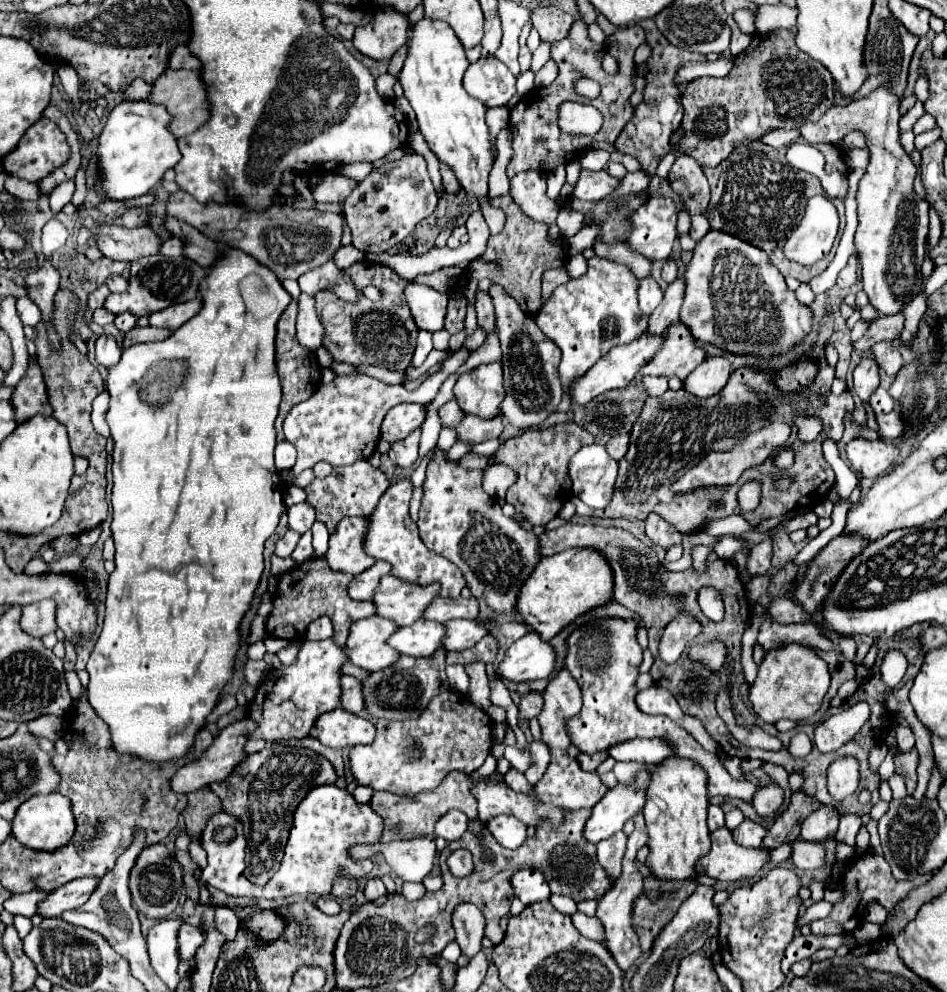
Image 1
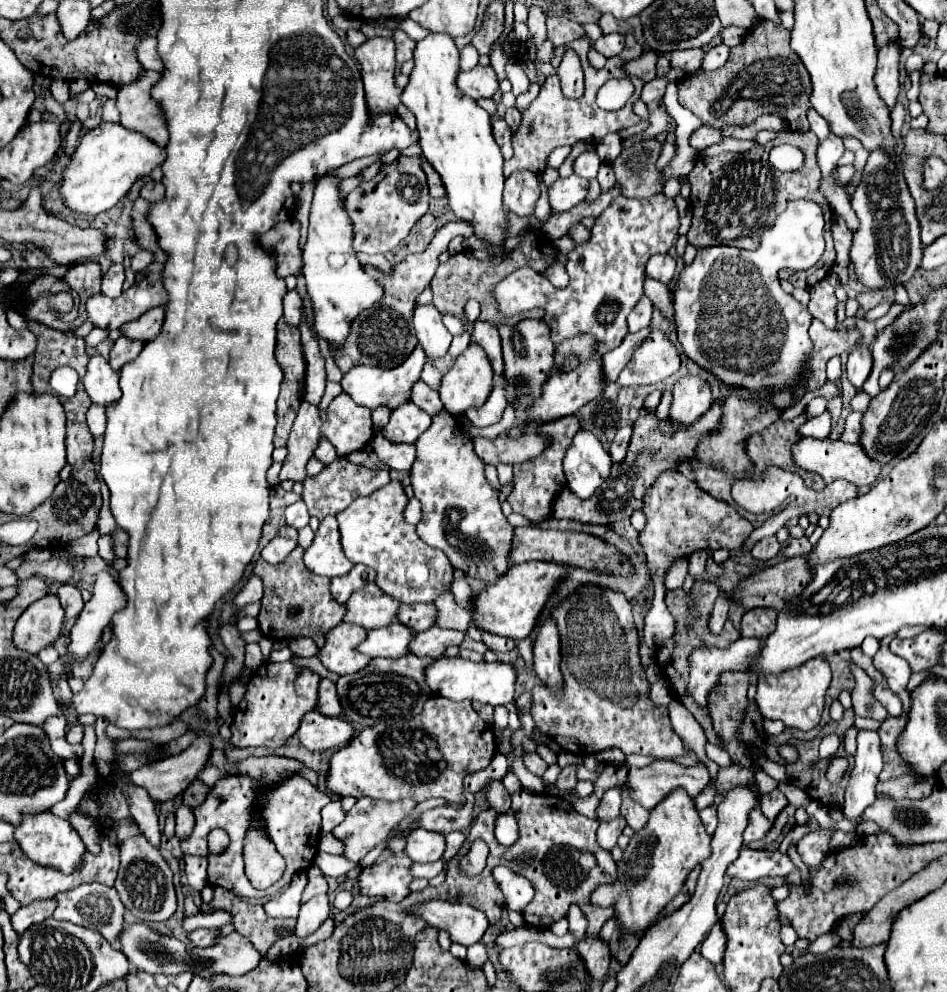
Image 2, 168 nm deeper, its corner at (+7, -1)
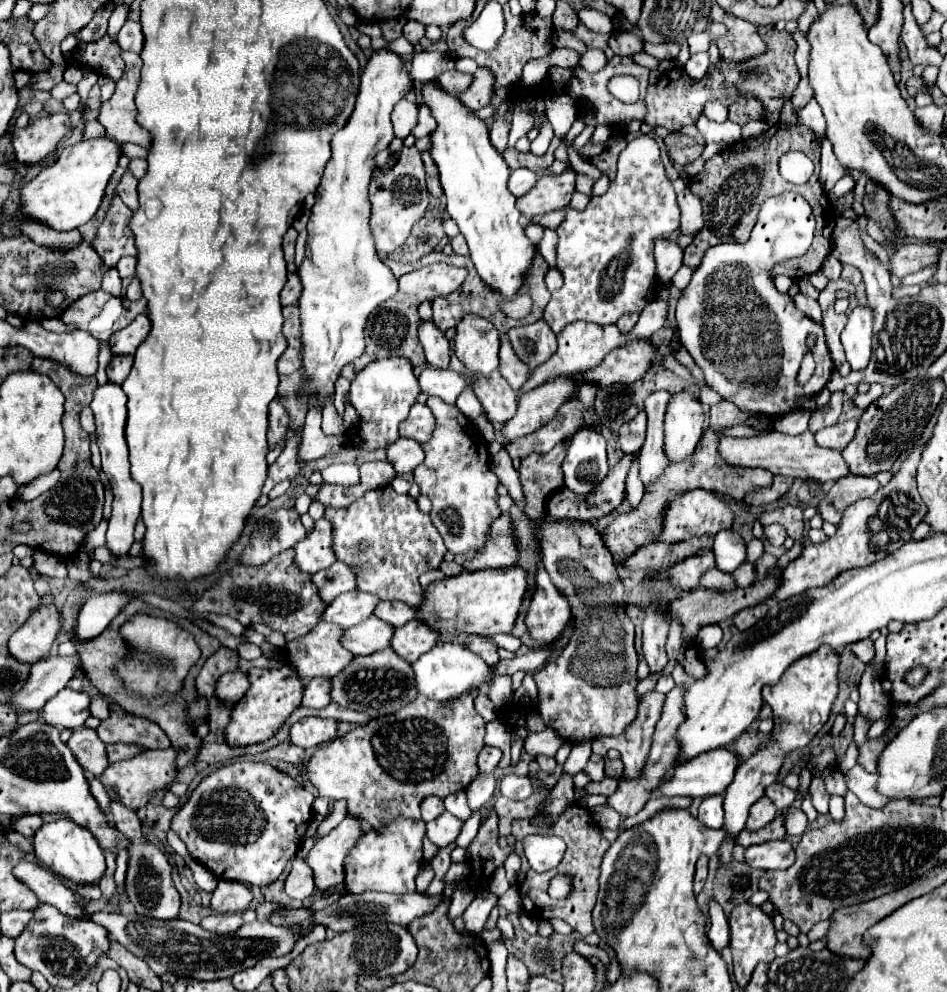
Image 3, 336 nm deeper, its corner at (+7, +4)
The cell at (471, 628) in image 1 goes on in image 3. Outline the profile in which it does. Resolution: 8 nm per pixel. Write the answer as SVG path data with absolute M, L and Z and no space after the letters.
M408 621L408 625L394 631L392 649L406 661L414 663L420 655L428 653L440 641L440 633L426 623Z

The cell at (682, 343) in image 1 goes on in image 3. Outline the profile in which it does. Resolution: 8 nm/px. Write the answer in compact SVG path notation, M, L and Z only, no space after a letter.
M632 341L604 357L604 361L596 367L580 375L580 379L598 381L598 385L634 385L646 377L650 365L656 357L656 347L644 341Z

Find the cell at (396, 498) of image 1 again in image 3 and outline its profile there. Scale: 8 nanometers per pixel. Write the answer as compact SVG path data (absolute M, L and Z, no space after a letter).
M386 485L364 493L348 507L326 509L324 517L330 519L334 527L334 553L338 561L344 561L352 569L356 569L362 577L358 585L360 591L374 593L382 601L404 601L408 605L420 605L422 587L418 583L418 577L426 571L440 569L440 563L444 561L446 555L446 547L438 529L432 527L430 517L418 511L416 501L410 495L398 495L390 485Z

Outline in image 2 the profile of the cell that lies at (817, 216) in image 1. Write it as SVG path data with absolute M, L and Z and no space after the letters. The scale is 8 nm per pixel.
M792 200L778 216L778 222L762 232L762 242L756 250L728 246L710 246L698 250L694 262L686 266L676 278L674 290L678 340L684 348L684 354L724 386L744 386L754 392L770 394L804 388L810 374L808 360L814 346L808 336L812 316L806 306L794 300L794 296L782 292L778 272L782 269L807 270L814 266L824 252L822 232L822 208L812 200Z

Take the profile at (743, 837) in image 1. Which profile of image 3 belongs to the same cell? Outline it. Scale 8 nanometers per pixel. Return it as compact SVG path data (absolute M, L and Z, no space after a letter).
M762 797L760 801L756 801L752 805L750 817L746 821L746 829L748 831L758 831L758 829L766 827L776 815L778 815L778 809L772 805L772 801L768 797Z

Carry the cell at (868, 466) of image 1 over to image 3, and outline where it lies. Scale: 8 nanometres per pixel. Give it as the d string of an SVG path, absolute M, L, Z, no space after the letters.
M770 431L760 437L740 439L740 437L724 437L720 441L720 455L724 461L738 465L738 467L762 467L772 473L788 477L806 477L806 479L820 479L820 481L836 481L850 473L842 453L837 450L820 448L814 441L814 434L804 431L802 435L784 435L778 431Z

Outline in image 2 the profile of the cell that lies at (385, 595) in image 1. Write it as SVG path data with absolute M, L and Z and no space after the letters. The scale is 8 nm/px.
M368 584L366 588L356 590L356 594L352 594L344 606L344 622L372 630L388 626L394 620L400 602L384 594L378 586Z

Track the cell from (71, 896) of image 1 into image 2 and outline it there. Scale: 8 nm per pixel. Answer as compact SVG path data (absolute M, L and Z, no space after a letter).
M54 898L52 900L42 900L42 902L32 902L28 906L22 906L16 914L12 914L10 922L12 922L12 928L22 934L24 930L28 930L32 924L40 924L44 922L46 918L52 916L56 908L56 902Z

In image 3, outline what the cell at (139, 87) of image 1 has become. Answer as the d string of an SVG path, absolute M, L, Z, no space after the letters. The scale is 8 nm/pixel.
M94 117L90 121L86 121L86 129L84 129L84 139L92 139L92 137L100 137L104 135L104 127L100 125L100 121Z

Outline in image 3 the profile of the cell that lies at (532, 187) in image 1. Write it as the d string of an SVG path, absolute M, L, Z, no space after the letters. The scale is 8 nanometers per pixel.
M516 169L516 171L510 173L508 189L510 189L510 193L514 197L520 199L520 197L524 197L532 189L532 185L536 183L536 179L538 179L538 175L532 173L530 169Z

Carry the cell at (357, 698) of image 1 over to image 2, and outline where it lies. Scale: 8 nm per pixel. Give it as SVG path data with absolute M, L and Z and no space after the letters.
M328 678L320 680L318 686L318 710L326 716L340 716L342 714L342 706L336 694L336 684L330 682Z

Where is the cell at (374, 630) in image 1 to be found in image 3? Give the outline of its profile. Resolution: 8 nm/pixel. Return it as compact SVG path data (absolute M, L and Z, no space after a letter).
M320 621L308 637L288 641L288 661L296 667L300 679L334 677L348 667L354 655L342 647L342 635L344 629L340 629L340 625Z

